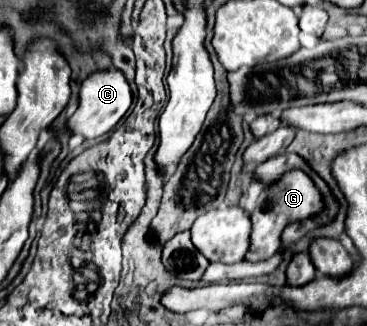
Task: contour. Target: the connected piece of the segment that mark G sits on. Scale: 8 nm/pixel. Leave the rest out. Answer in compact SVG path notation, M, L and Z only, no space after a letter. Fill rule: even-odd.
M291 171L287 173L279 183L271 187L261 187L257 209L251 215L251 237L249 237L249 251L245 255L245 261L257 263L257 261L267 261L269 257L275 255L275 251L281 245L281 231L285 229L287 223L307 219L311 215L317 215L323 209L323 199L313 181L301 173L301 171Z

